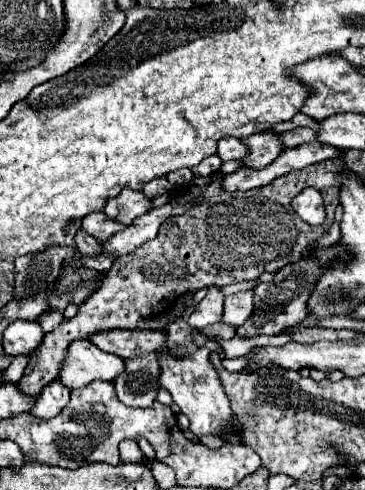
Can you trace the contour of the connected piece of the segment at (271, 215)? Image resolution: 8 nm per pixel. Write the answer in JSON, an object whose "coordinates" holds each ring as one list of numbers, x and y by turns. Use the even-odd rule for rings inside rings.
{"coordinates":[[322,160,302,170,292,170,268,188,260,188,260,192,236,192,236,196,228,196,228,192,216,188,218,180,214,178,206,188,192,188,186,194,174,196,172,200,184,200,184,196,204,192,204,204,192,208,192,212,186,212,184,216,176,216,176,220,166,220,154,240,144,242,136,252,114,262,98,292,78,308,78,314,44,336,18,380,20,392,26,396,40,396,44,384,58,378,68,344,76,338,88,338,88,334,104,328,132,328,138,318,164,314,168,304,182,294,194,294,210,284,224,286,256,280,264,272,276,272,298,262,302,252,314,244,314,240,322,238,334,222,334,212,340,204,340,164,340,160,336,160,336,164,334,160],[308,186,314,186,324,198,326,222,320,226,306,224,290,206,290,200]]}

